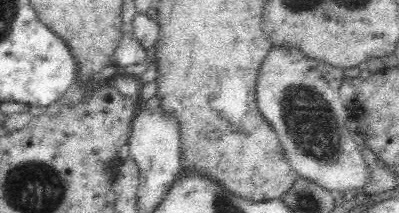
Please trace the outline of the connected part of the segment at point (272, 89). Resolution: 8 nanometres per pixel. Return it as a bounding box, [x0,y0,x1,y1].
[256,46,372,196]

